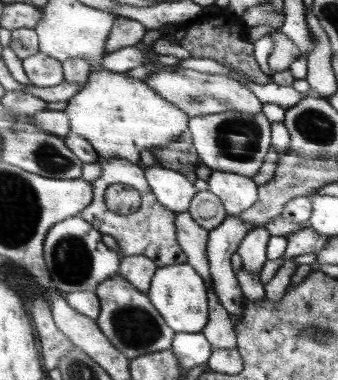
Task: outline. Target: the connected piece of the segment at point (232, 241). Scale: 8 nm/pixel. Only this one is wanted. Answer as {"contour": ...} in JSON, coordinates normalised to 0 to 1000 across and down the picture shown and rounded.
{"contour":[[[680,566],[672,568],[651,595],[633,600],[633,605],[618,608],[618,624],[612,637],[612,666],[618,684],[618,708],[627,729],[627,753],[645,789],[654,795],[657,811],[675,821],[689,842],[710,839],[716,834],[716,805],[719,805],[719,768],[713,766],[713,753],[707,750],[707,737],[701,734],[698,716],[686,708],[686,692],[680,692],[680,679],[686,668],[701,663],[716,629],[737,616],[743,605],[751,605],[763,595],[743,589],[743,584],[728,584],[704,568]]]}

